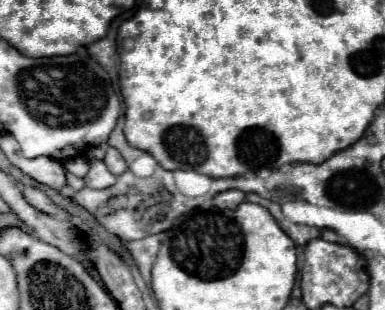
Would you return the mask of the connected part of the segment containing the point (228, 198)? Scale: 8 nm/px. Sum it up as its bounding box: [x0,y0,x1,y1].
[212,191,244,209]

